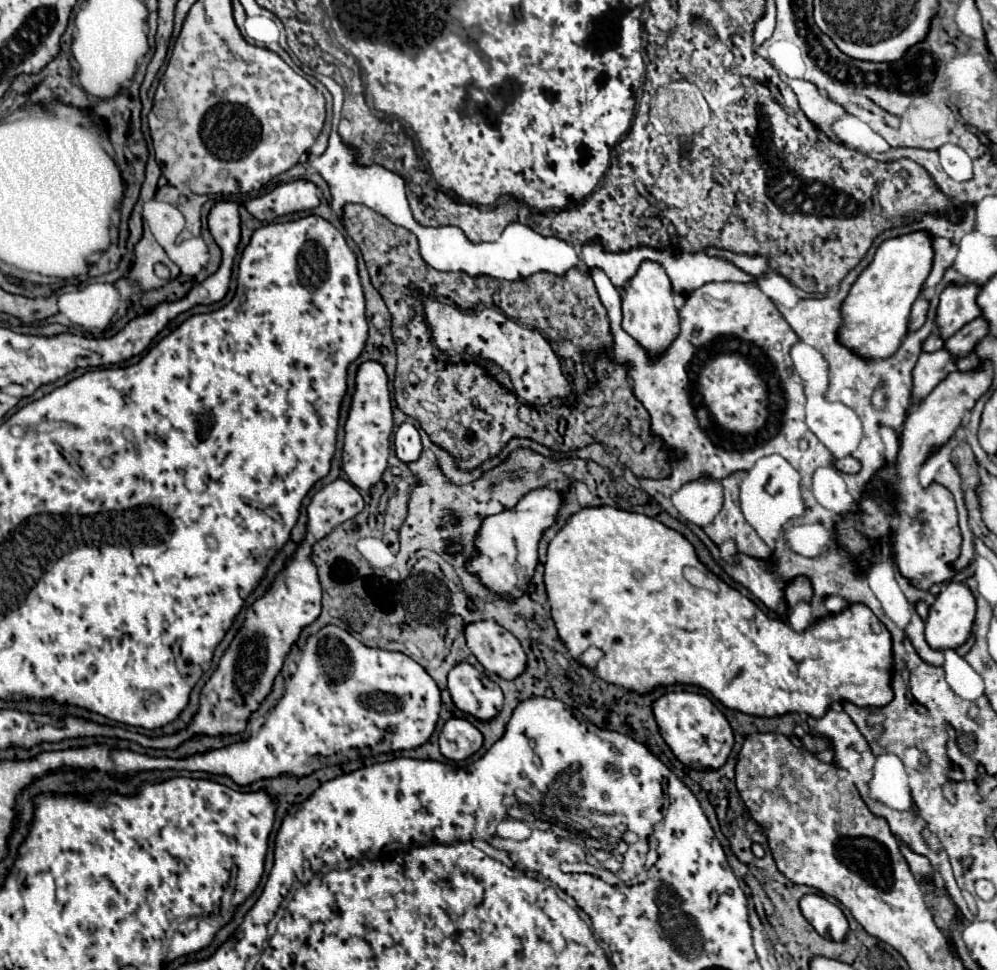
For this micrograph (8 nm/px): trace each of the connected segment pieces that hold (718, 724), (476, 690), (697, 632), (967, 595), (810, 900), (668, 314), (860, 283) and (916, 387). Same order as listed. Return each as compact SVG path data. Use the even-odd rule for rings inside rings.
M667 693L653 703L653 713L665 743L675 757L691 769L719 769L733 749L733 729L725 715L701 693Z
M459 663L449 671L449 693L461 711L481 721L493 719L503 707L501 687L469 663Z
M587 507L587 509L581 509L551 539L549 551L547 551L547 561L545 561L543 581L545 581L547 599L549 599L549 605L551 605L551 617L555 621L559 639L563 641L563 645L567 647L567 651L571 655L577 655L577 653L581 655L583 649L591 647L591 645L599 647L605 653L605 657L599 661L595 673L603 681L607 681L611 685L623 687L623 689L633 691L633 693L649 693L657 685L661 685L661 687L675 685L675 683L695 685L695 687L701 687L701 689L709 691L727 709L735 709L735 711L741 711L741 713L747 713L747 715L757 715L757 717L775 717L775 715L785 715L785 713L805 713L809 717L819 719L819 717L825 715L829 705L835 703L835 701L839 701L839 703L841 701L851 701L851 703L855 703L859 707L883 707L893 699L893 691L891 691L891 669L893 669L891 635L889 635L887 627L871 613L869 607L865 607L861 603L853 603L853 605L845 607L837 615L827 615L827 617L819 619L805 633L797 633L785 621L769 619L761 609L757 609L757 605L751 599L747 599L739 591L731 589L723 581L719 581L719 593L711 593L711 591L705 591L705 589L695 589L683 577L683 567L687 567L687 565L697 567L699 571L707 571L705 565L697 559L693 545L681 533L665 527L657 519L651 519L651 517L641 515L641 513L621 511L621 509L615 509L615 507ZM563 625L581 625L581 627L563 631Z
M947 583L935 597L935 603L929 609L929 619L925 623L925 639L929 647L937 651L961 647L971 637L973 619L975 619L975 597L971 589L965 583Z
M817 893L803 895L801 913L819 935L829 937L833 941L843 941L849 931L849 923L843 911L835 903L827 901L823 895Z
M643 261L635 277L623 289L623 329L637 339L651 355L663 353L679 335L679 315L673 303L673 289L665 269L655 261Z
M923 231L887 239L885 243L881 243L875 259L857 277L857 281L849 289L847 299L841 305L841 327L837 331L839 345L851 349L851 353L863 357L865 361L891 357L907 335L911 305L921 293L923 281L927 279L931 265L931 239Z
M941 349L935 353L921 353L911 373L913 377L911 407L919 405L919 401L923 401L923 397L927 397L927 393L931 393L931 389L939 385L939 381L943 381L953 371L955 371L955 357L949 351Z

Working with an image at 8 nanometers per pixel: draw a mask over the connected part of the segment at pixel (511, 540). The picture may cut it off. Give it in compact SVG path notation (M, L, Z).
M543 487L527 493L519 499L515 509L489 515L481 521L481 527L475 535L475 553L465 563L465 569L473 573L483 587L499 597L521 597L537 567L537 545L547 527L555 523L557 511L563 505L561 493Z

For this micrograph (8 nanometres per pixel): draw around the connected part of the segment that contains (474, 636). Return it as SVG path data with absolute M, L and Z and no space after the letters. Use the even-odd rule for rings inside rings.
M479 621L465 627L467 645L477 661L503 679L517 679L527 667L527 655L513 633L495 621Z

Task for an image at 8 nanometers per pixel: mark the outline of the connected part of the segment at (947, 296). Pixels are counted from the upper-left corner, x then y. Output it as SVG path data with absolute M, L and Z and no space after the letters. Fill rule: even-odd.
M949 285L941 293L937 317L935 317L935 329L941 339L949 339L963 325L967 325L969 321L981 315L981 309L975 303L977 293L979 287L975 285L961 285L961 287Z

